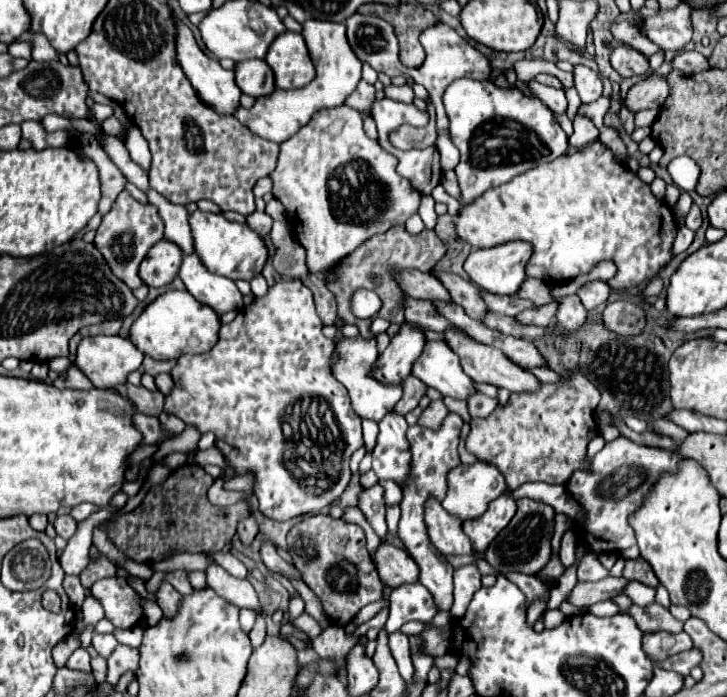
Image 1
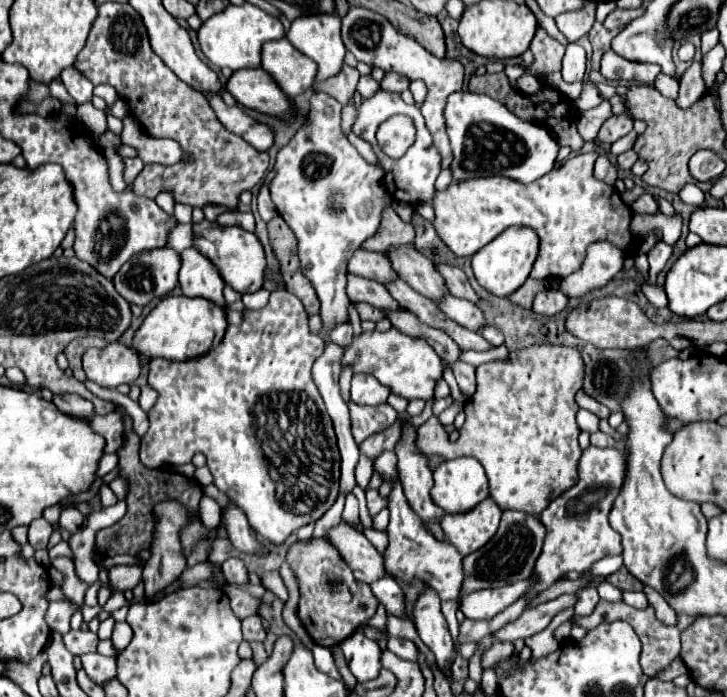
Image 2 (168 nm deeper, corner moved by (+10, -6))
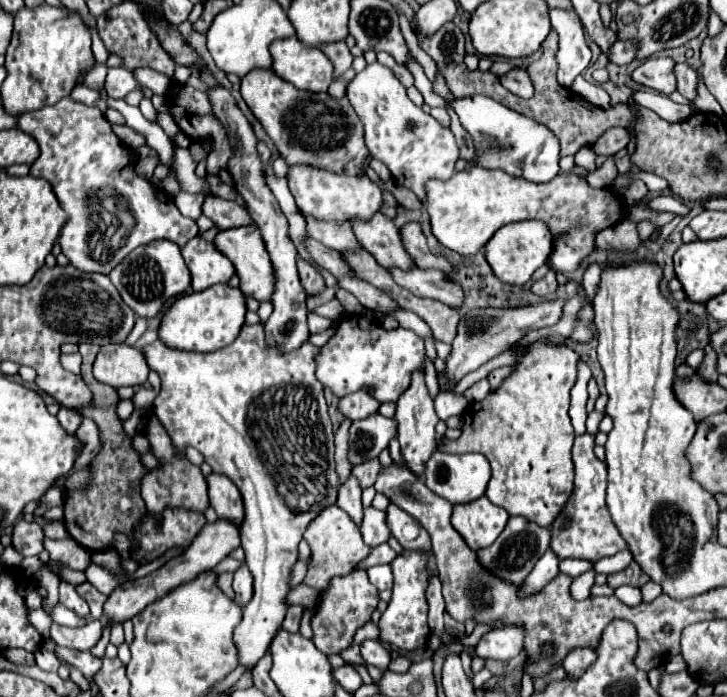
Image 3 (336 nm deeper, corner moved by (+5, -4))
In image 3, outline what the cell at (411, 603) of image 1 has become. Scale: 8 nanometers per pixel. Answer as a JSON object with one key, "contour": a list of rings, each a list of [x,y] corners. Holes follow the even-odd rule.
{"contour":[[[373,566],[373,568],[367,568],[367,574],[369,574],[369,582],[381,592],[381,590],[389,590],[393,586],[393,574],[389,570],[389,566]]]}

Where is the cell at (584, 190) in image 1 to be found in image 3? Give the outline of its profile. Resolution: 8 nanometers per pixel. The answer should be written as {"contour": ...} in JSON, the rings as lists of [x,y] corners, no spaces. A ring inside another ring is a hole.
{"contour":[[[467,166],[463,172],[453,174],[449,182],[429,182],[427,212],[435,238],[461,256],[477,254],[509,222],[543,220],[553,234],[553,252],[547,258],[547,266],[555,272],[569,274],[591,254],[597,232],[625,218],[627,204],[613,188],[591,188],[585,176],[579,174],[557,174],[545,184],[533,184],[513,178],[503,170]]]}

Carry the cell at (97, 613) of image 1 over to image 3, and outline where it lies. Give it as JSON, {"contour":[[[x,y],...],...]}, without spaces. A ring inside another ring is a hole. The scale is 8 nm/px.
{"contour":[[[62,522],[44,524],[42,525],[42,528],[45,536],[51,539],[64,539],[69,536],[64,523]]]}

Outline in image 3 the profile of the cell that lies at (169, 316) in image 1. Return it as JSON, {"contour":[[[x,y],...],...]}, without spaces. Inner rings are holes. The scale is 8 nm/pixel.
{"contour":[[[217,284],[203,292],[193,292],[177,298],[163,314],[157,334],[159,340],[173,350],[213,352],[229,346],[237,338],[245,322],[245,312],[245,296],[241,294],[241,290],[229,288],[227,284]]]}

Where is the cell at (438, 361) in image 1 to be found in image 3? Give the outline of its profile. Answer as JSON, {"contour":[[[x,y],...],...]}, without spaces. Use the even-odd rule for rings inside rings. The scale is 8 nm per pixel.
{"contour":[[[343,316],[337,320],[337,334],[321,348],[317,356],[317,378],[331,388],[335,396],[347,396],[361,388],[369,388],[381,402],[397,402],[411,386],[411,376],[425,368],[425,342],[407,328],[385,330],[375,320],[363,316]]]}

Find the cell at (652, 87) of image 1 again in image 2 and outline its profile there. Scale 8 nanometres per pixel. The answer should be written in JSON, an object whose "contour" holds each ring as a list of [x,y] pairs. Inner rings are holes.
{"contour":[[[628,114],[622,116],[612,116],[610,120],[604,122],[604,126],[598,132],[598,142],[600,144],[614,144],[618,138],[626,136],[632,130],[632,118]]]}

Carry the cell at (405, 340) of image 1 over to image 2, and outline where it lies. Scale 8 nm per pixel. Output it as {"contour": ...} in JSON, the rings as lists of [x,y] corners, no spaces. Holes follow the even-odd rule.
{"contour":[[[356,374],[352,378],[352,400],[360,406],[378,406],[384,404],[390,396],[390,390],[384,388],[374,376]]]}

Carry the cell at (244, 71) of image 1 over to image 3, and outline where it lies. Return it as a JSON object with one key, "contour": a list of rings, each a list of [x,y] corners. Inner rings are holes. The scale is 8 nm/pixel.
{"contour":[[[255,68],[241,78],[241,96],[261,122],[269,138],[275,142],[279,154],[287,164],[313,164],[327,170],[347,174],[361,174],[369,156],[365,150],[361,122],[347,98],[331,98],[327,92],[315,94],[295,88],[279,78],[271,68]]]}

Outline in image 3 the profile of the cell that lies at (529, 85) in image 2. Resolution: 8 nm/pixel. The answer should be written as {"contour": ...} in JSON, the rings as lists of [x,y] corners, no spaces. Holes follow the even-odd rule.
{"contour":[[[515,68],[509,74],[501,76],[501,84],[509,92],[513,92],[513,94],[517,94],[521,98],[531,98],[533,92],[535,92],[535,88],[533,88],[533,84],[531,84],[531,80],[529,80],[529,76],[527,76],[527,72],[523,68]]]}

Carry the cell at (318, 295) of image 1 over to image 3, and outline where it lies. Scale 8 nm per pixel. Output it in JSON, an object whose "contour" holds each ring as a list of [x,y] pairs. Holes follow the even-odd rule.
{"contour":[[[299,258],[297,268],[299,268],[299,278],[301,278],[301,284],[303,284],[307,296],[315,296],[315,294],[321,294],[325,290],[325,282],[323,282],[321,274],[309,262]]]}

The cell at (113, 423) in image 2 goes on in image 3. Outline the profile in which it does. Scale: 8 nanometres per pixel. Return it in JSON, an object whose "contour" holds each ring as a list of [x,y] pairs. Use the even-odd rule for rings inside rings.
{"contour":[[[91,418],[83,420],[83,424],[75,432],[75,436],[81,438],[81,442],[85,442],[85,450],[81,452],[81,458],[77,458],[77,466],[73,470],[89,464],[101,450],[101,430],[99,430],[99,426]]]}

